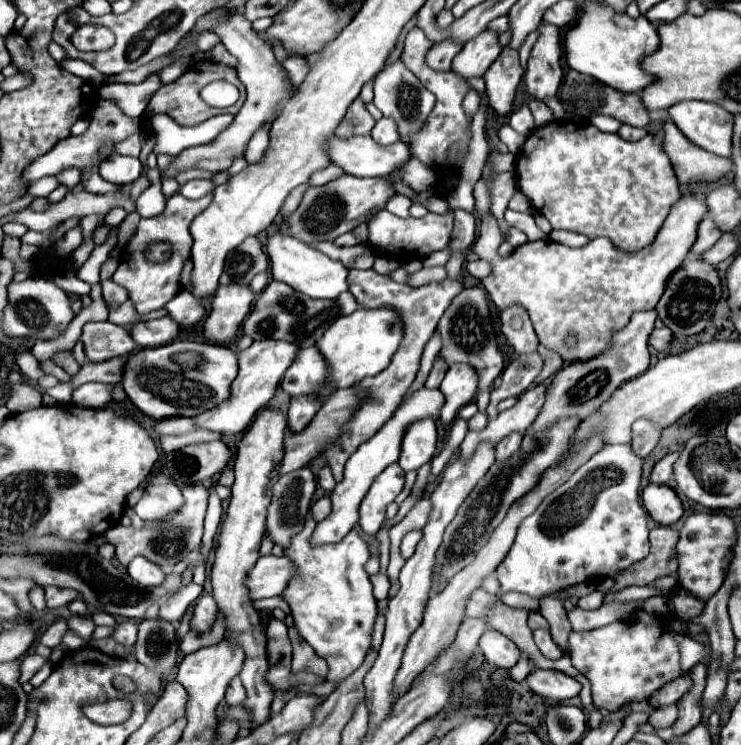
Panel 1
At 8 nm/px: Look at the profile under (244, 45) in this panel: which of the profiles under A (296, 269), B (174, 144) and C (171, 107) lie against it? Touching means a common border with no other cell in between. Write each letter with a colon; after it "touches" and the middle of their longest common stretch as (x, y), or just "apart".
A: apart
B: touches (207, 142)
C: touches (243, 87)

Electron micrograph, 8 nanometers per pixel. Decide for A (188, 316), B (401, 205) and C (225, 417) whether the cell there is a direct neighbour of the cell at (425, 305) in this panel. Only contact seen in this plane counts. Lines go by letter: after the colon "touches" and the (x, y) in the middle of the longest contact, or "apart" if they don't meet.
A: apart
B: apart
C: apart

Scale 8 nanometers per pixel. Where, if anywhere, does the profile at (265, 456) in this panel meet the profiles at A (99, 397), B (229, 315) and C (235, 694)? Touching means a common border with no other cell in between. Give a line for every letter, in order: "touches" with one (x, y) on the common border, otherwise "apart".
A: apart
B: apart
C: touches (243, 687)

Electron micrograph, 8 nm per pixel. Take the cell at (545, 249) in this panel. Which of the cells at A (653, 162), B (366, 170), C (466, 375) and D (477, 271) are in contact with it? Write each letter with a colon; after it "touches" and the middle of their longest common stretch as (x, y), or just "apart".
A: touches (643, 246)
B: apart
C: apart
D: touches (490, 266)

